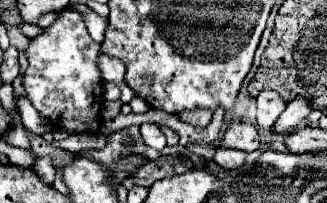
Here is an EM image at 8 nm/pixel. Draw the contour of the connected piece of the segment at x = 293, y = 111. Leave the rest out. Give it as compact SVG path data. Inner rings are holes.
M297 97L293 99L287 109L281 113L281 117L277 119L277 123L273 125L273 131L275 133L287 133L291 131L293 127L297 127L309 113L311 113L311 99L307 97Z

